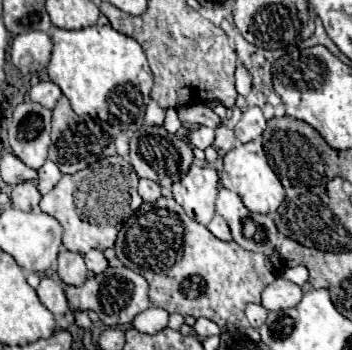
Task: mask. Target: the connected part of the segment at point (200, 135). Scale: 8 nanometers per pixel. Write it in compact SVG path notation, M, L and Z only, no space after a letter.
M199 126L195 132L191 132L191 144L205 150L207 146L213 146L215 142L215 130L207 126Z

